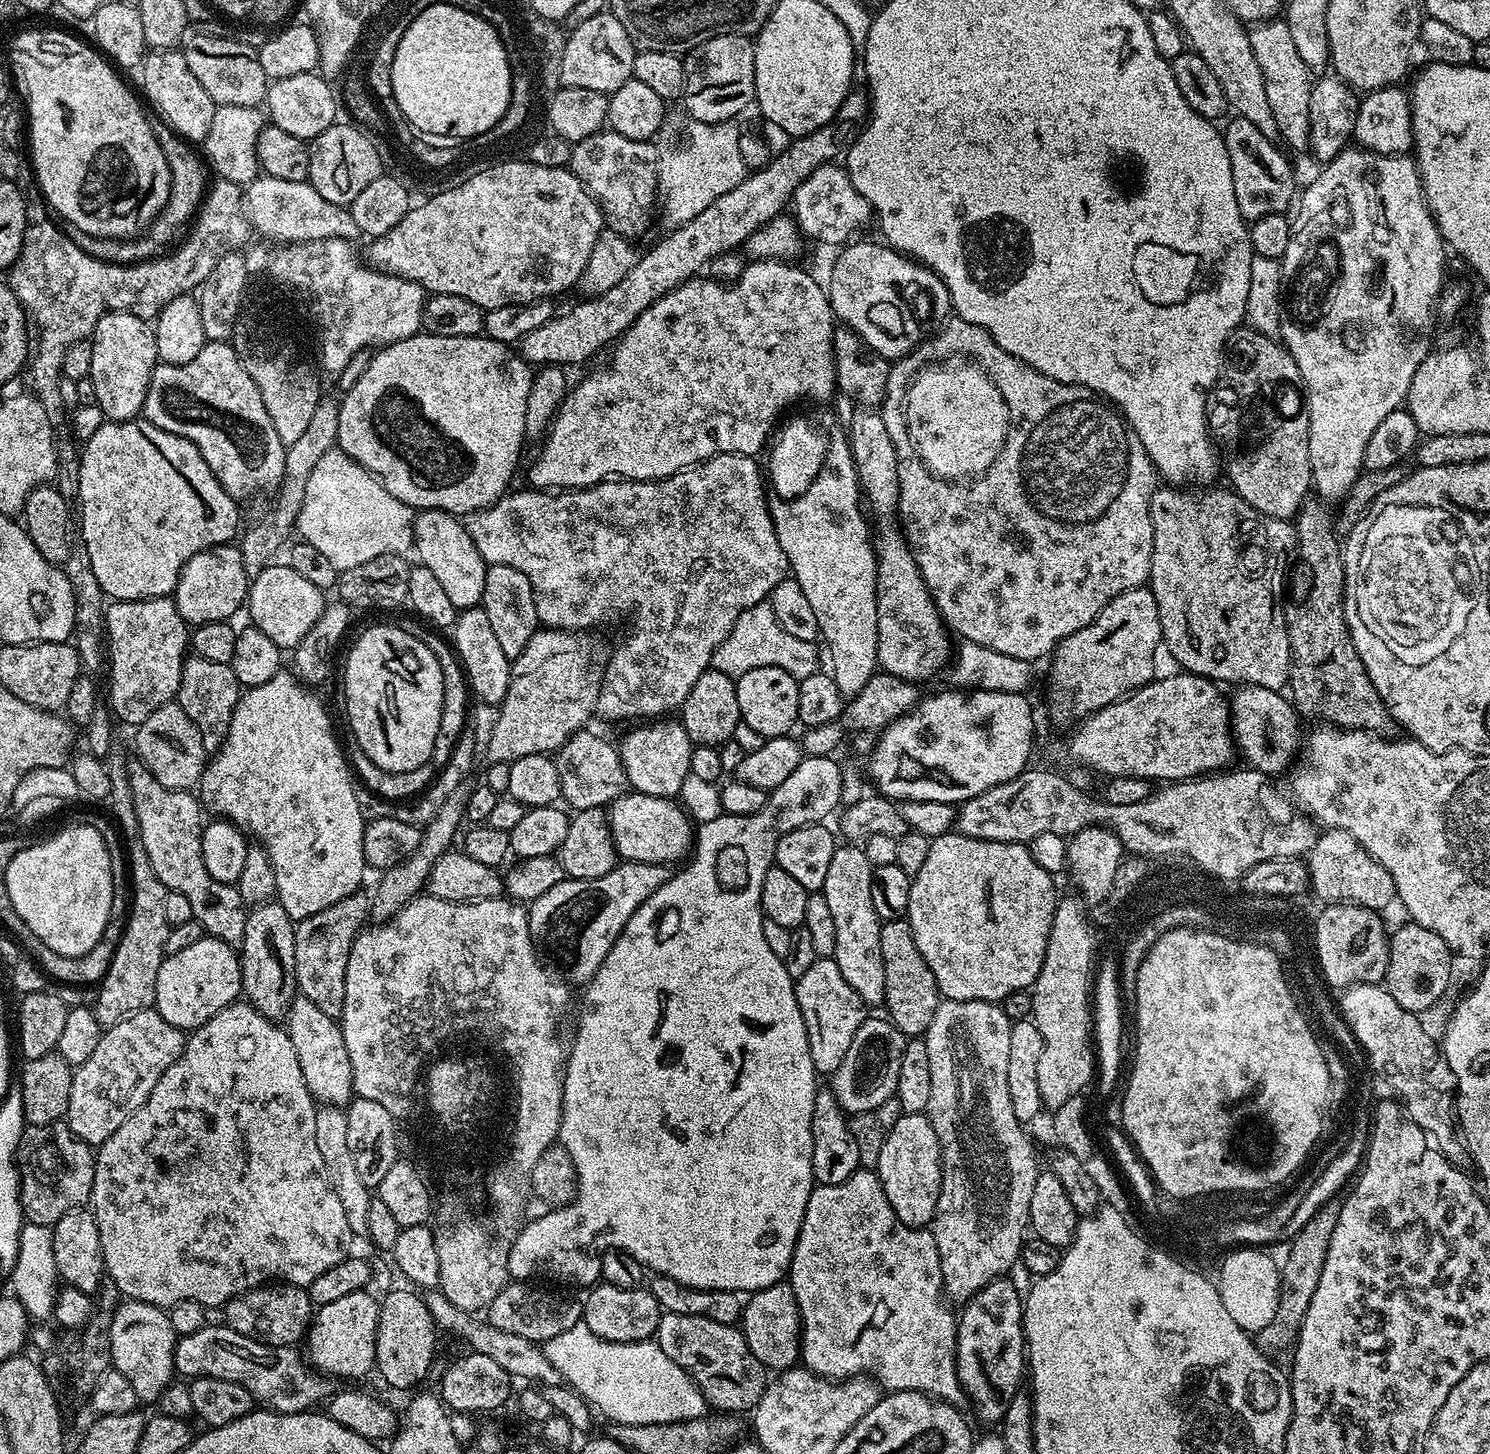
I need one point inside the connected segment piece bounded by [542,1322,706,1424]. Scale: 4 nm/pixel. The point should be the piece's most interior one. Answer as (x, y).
(647, 1388)

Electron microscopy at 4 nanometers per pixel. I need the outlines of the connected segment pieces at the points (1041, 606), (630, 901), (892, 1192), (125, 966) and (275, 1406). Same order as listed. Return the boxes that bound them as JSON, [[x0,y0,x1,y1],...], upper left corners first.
[[896,331,1158,662],[527,862,669,986],[874,1112,942,1228],[94,743,170,1029],[174,1326,333,1412]]

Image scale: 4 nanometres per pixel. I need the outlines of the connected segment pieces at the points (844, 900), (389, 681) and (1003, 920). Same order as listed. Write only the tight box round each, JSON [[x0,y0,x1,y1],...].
[[822,842,886,1006],[344,624,444,772],[906,831,1058,1002]]

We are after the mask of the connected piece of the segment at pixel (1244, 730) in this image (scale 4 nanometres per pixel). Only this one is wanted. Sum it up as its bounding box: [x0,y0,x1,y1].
[1230,684,1302,774]

